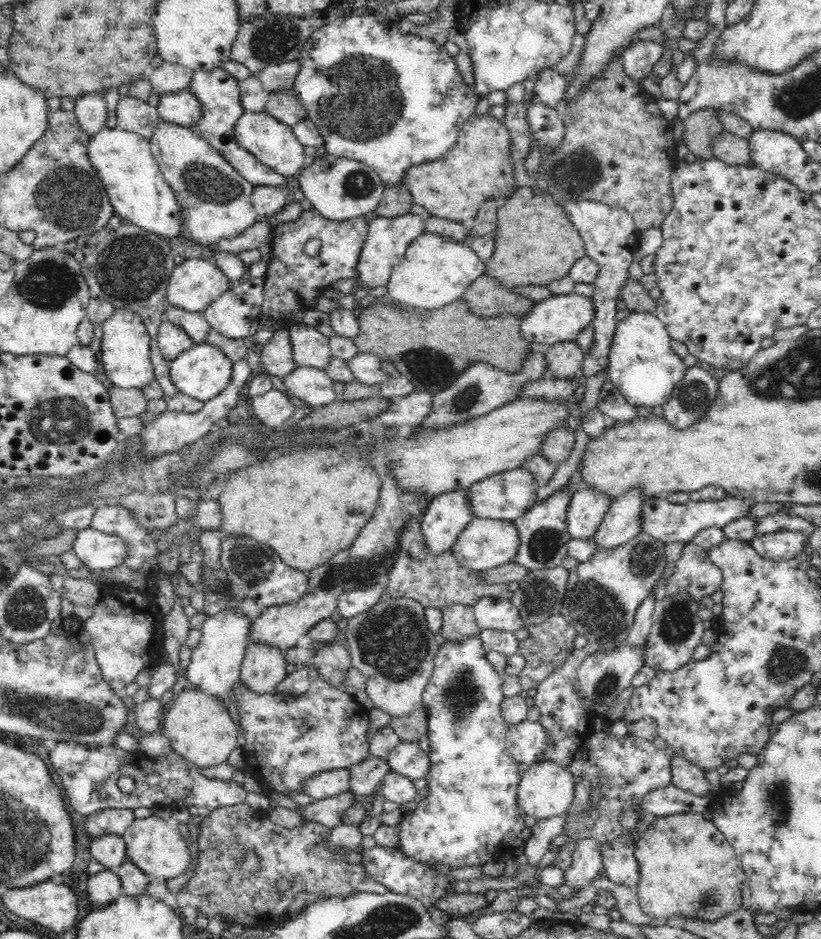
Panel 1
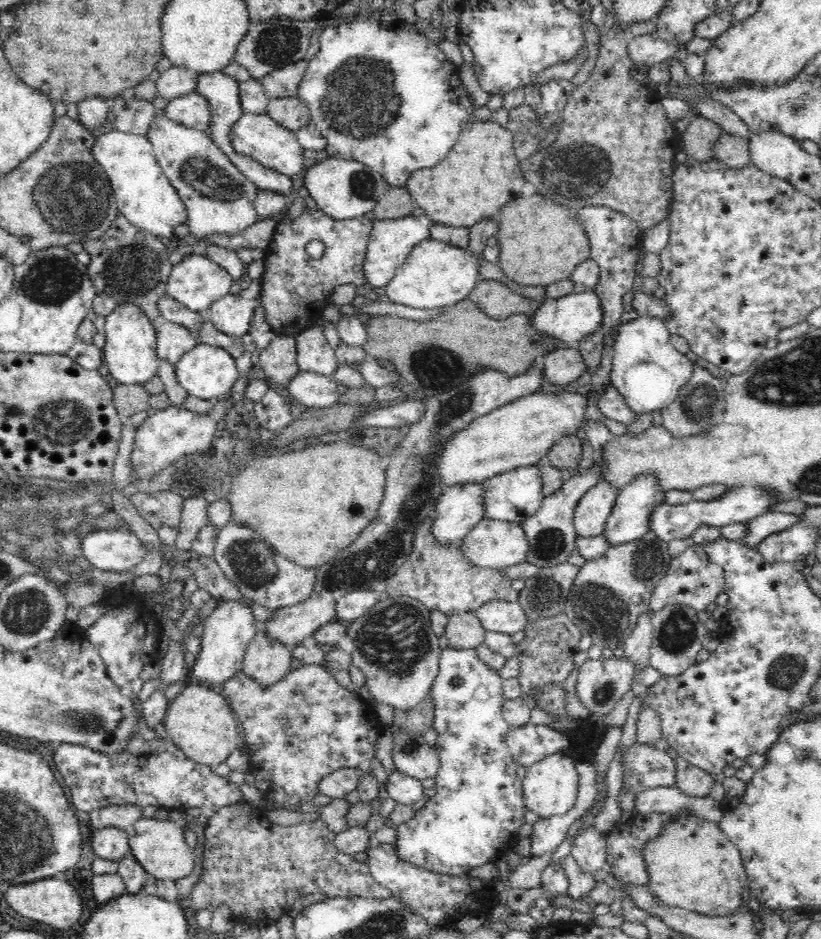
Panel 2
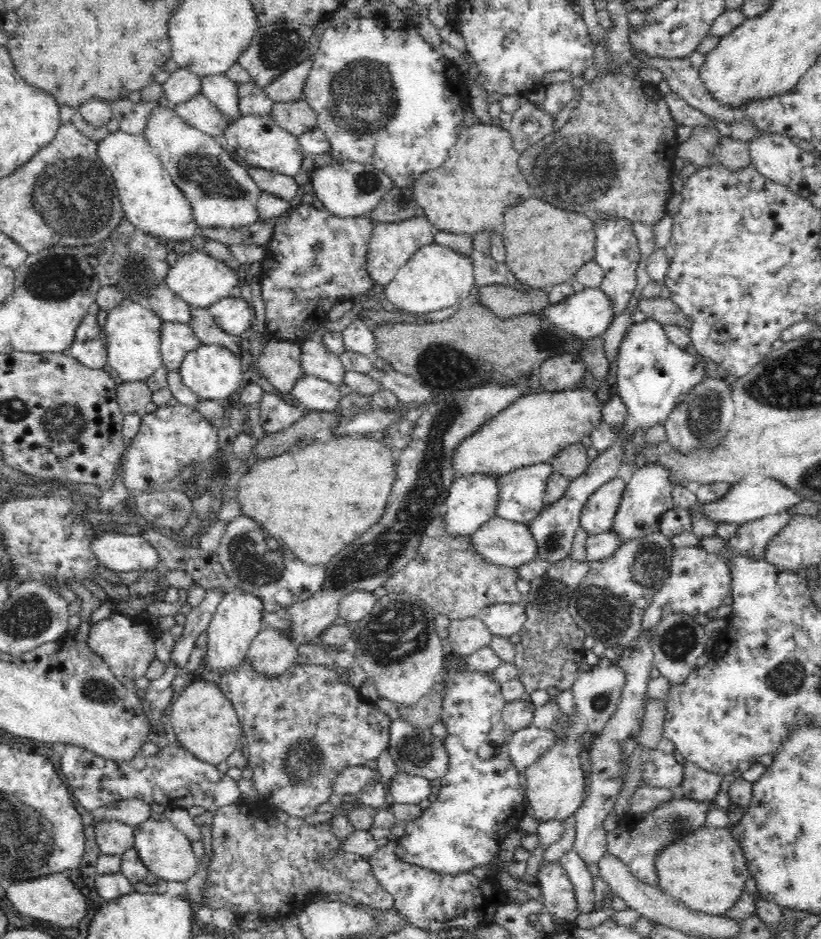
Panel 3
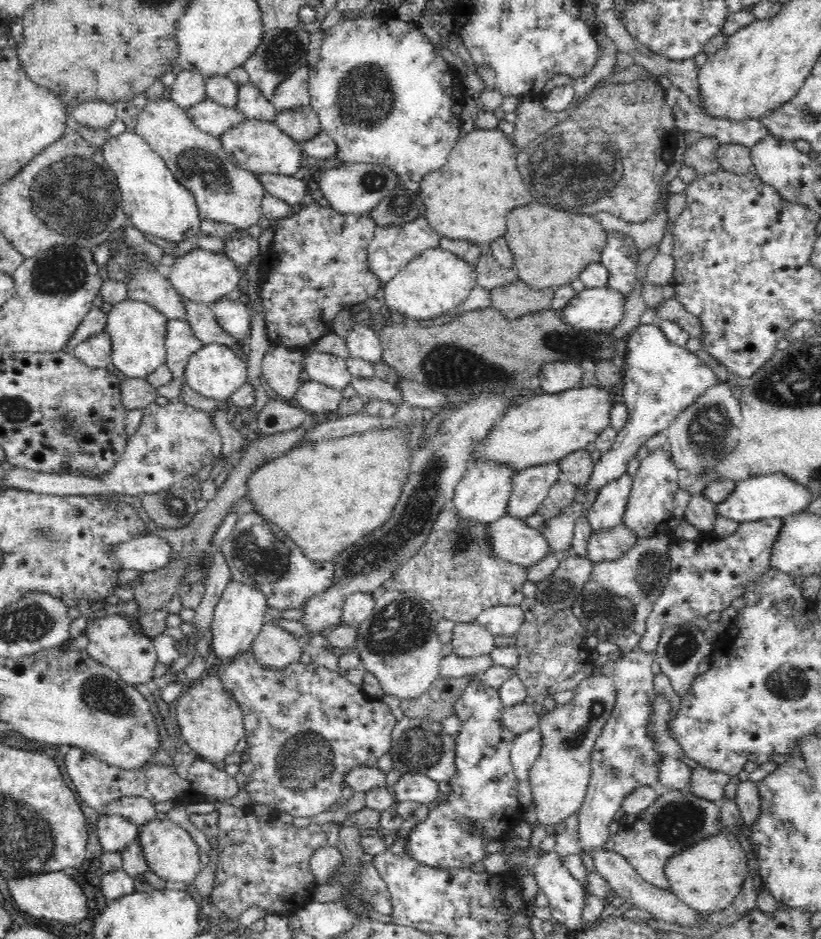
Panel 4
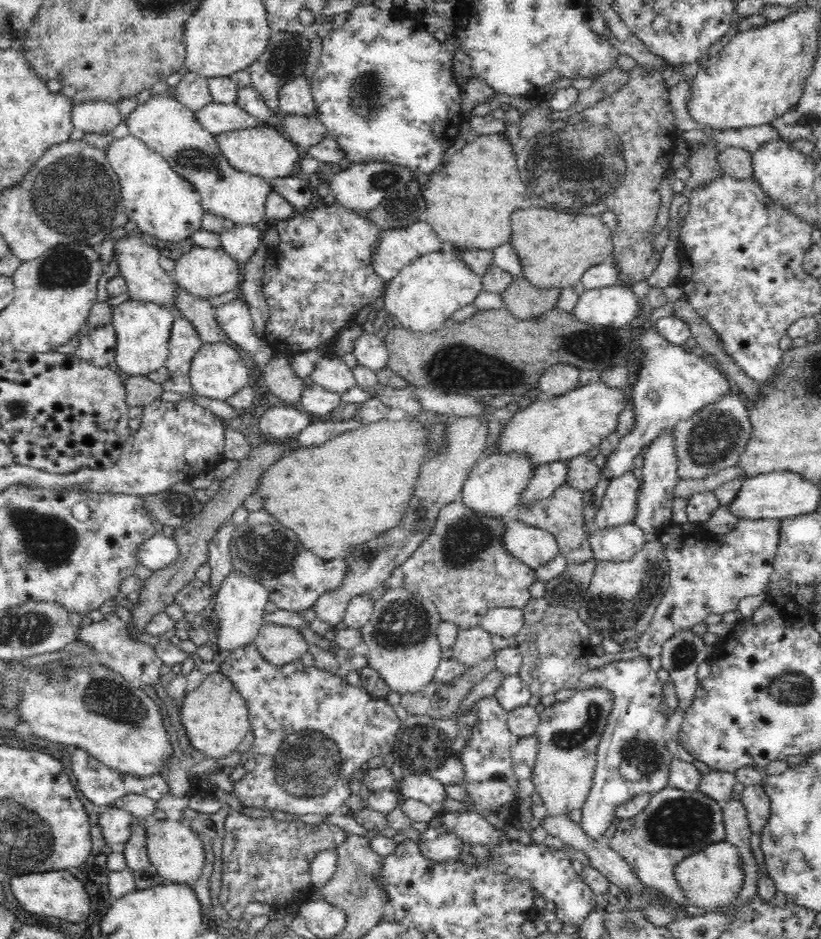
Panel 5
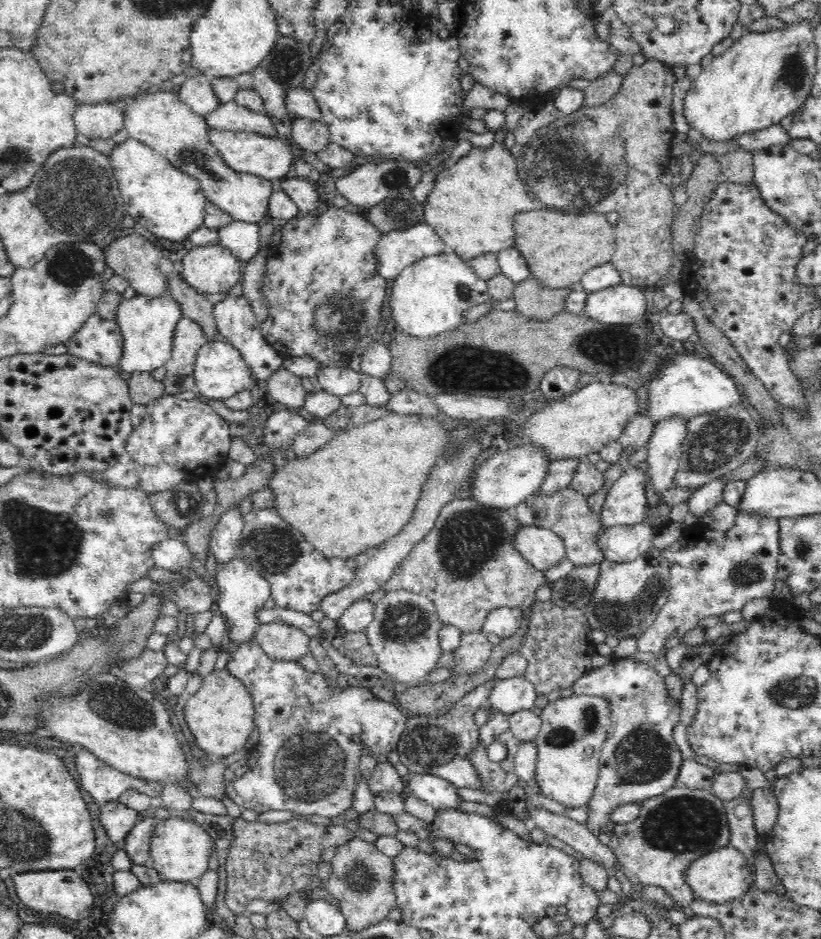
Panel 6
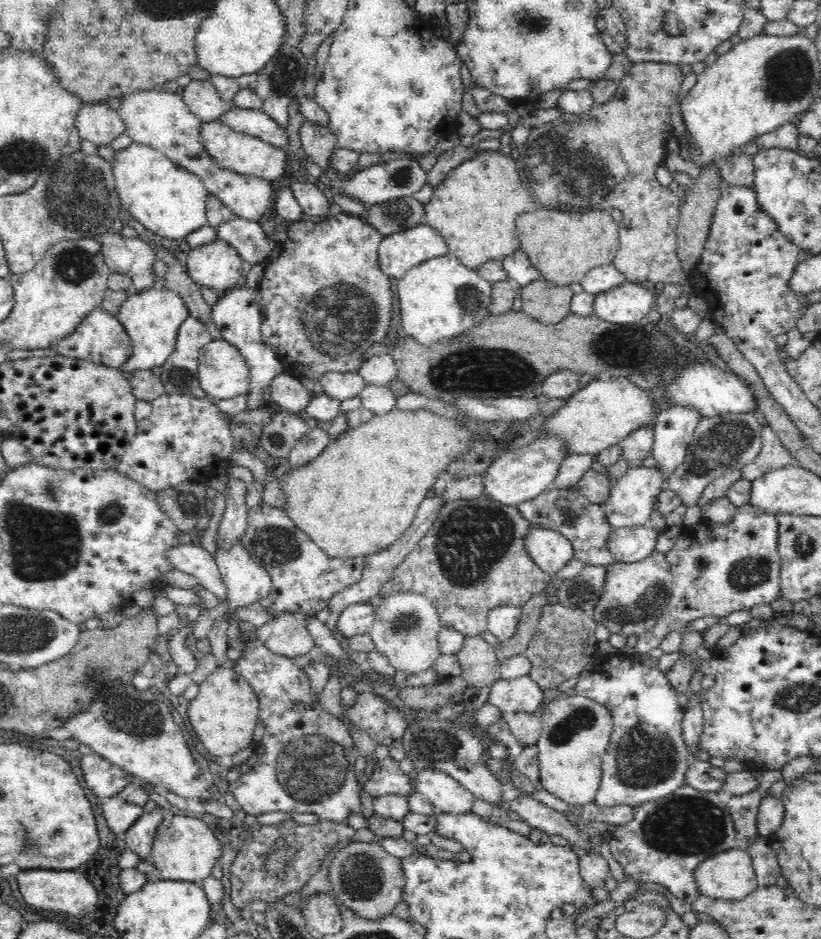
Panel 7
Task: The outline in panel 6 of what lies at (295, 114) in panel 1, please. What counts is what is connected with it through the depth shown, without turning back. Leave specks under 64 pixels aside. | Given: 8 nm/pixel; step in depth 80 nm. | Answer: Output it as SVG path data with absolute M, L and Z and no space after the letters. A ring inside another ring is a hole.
M298 117L292 120L291 126L292 139L305 152L322 152L332 144L331 132L322 121Z

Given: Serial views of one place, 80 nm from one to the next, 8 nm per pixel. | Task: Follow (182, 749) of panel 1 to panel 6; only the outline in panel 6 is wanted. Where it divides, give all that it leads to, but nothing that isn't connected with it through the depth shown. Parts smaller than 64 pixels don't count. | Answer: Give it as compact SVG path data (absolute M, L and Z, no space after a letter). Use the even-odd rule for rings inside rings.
M228 669L215 670L203 678L201 687L190 696L183 708L187 726L195 737L197 746L208 754L220 757L230 756L246 746L252 730L255 729L254 697L244 681Z

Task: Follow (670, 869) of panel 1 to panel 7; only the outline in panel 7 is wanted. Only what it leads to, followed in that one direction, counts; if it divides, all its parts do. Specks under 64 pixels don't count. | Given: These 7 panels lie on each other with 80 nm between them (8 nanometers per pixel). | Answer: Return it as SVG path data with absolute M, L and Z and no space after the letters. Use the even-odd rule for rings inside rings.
M738 848L704 860L696 868L696 879L700 895L717 899L740 900L758 887L751 856Z

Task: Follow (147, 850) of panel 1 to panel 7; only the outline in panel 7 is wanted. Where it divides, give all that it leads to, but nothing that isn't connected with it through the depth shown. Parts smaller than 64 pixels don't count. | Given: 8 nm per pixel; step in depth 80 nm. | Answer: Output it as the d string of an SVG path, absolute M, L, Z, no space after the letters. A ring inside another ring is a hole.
M166 810L158 827L150 859L164 880L190 881L201 884L212 874L212 868L222 856L223 846L211 827L199 818L174 814Z

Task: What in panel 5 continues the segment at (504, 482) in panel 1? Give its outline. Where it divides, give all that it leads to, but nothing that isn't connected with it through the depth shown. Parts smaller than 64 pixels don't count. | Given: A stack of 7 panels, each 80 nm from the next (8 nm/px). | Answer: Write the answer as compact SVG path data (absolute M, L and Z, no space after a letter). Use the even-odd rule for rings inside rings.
M552 461L539 465L536 468L536 478L524 492L519 504L524 508L532 502L552 496L560 486L567 484L567 479L568 461Z

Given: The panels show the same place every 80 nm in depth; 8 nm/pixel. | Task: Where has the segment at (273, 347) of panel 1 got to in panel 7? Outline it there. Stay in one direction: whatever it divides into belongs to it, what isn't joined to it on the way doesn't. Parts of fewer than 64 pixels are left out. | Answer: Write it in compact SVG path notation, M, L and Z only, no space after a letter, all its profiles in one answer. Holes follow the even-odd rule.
M286 370L276 376L270 385L272 402L278 404L279 408L290 414L306 411L306 407L313 397L304 388L300 378L288 373Z

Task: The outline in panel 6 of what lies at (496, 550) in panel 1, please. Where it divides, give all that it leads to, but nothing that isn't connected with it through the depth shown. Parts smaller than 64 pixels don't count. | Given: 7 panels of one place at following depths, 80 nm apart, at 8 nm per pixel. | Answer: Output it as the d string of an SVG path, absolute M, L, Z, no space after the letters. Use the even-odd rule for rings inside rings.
M524 525L516 538L517 550L538 570L554 568L567 558L566 544L556 532Z

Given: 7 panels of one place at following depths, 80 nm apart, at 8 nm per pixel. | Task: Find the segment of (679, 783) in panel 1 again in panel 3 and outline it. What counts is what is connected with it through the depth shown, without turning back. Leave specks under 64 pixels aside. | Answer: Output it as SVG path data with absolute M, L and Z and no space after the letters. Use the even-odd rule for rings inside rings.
M684 762L684 780L680 785L684 796L697 801L713 802L725 783L721 774L702 769L692 762Z

